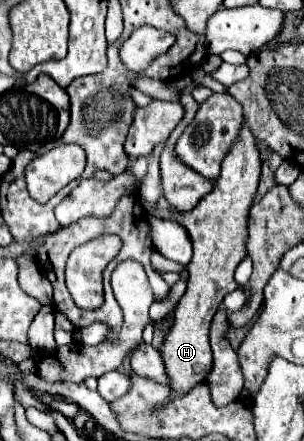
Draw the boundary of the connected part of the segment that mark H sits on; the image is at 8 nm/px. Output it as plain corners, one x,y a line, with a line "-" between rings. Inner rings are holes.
243,123
239,139
233,143
221,163
221,175
219,179
215,179
213,191
207,193
193,211
173,217
189,231
189,237
193,241
193,259
187,265
187,291
175,307
175,323
161,347
167,375
171,377
171,389
175,393
189,391
191,387
195,387
195,383
205,381
211,373
213,353
209,345
209,327
213,315
223,303
223,297
239,287
233,279
233,273
247,255
247,219
257,195
259,177
261,151
257,147
257,137
249,129
249,125

